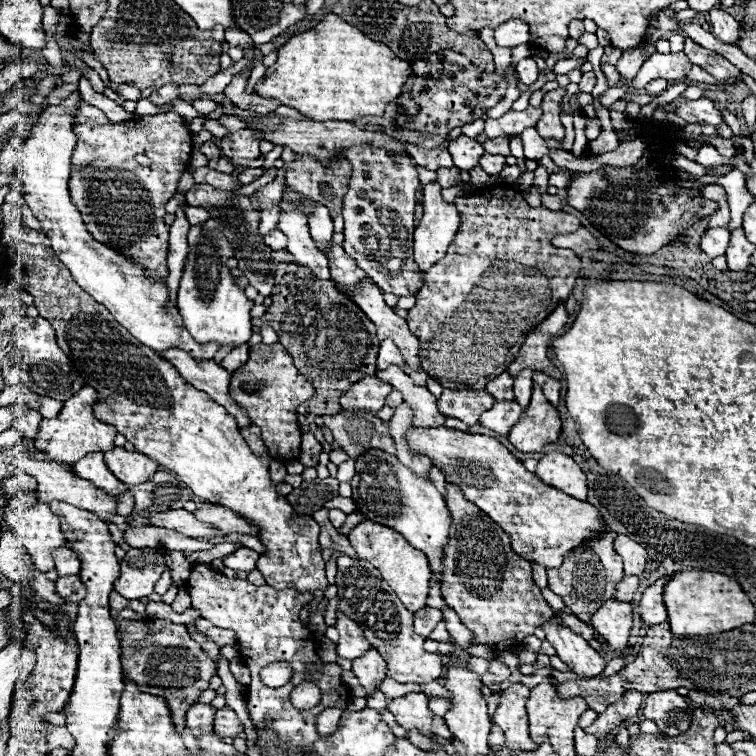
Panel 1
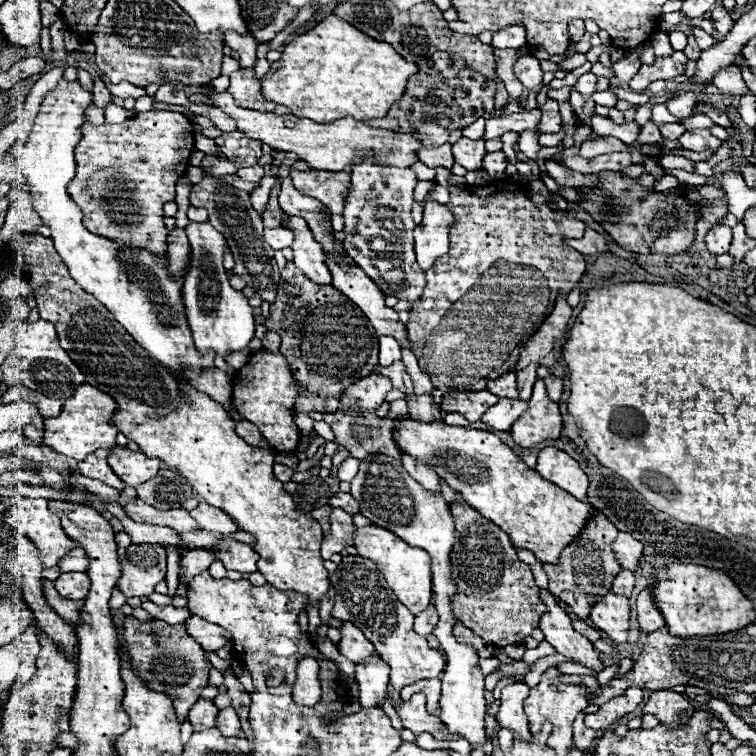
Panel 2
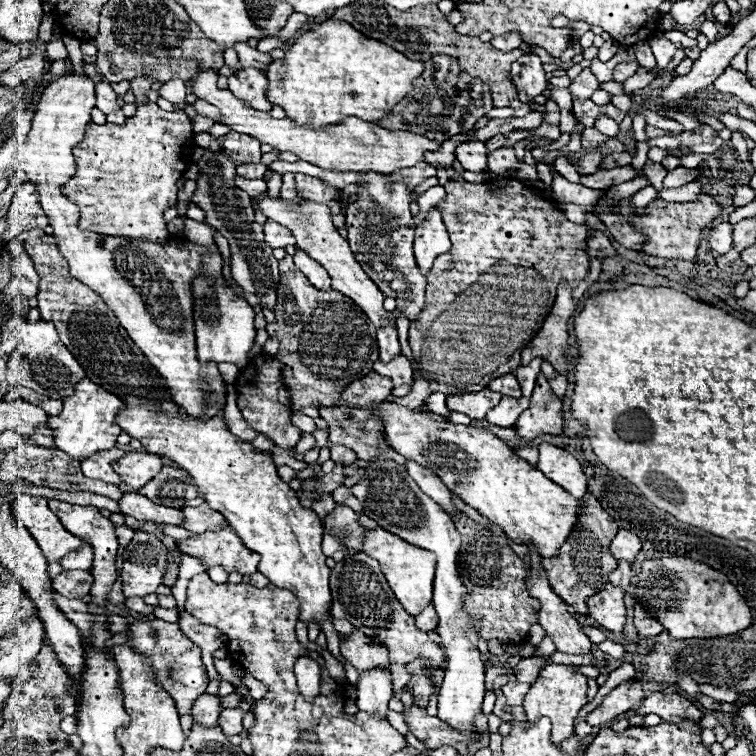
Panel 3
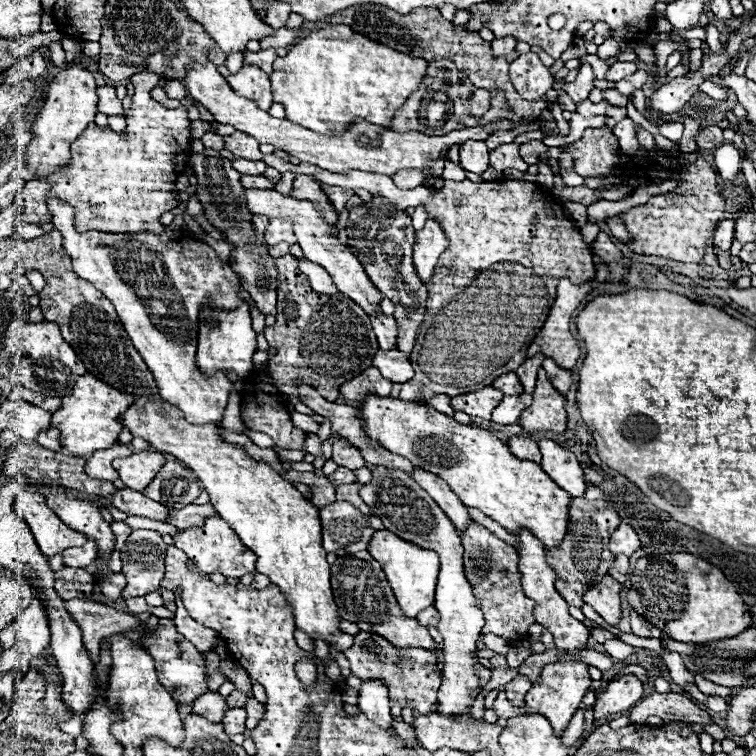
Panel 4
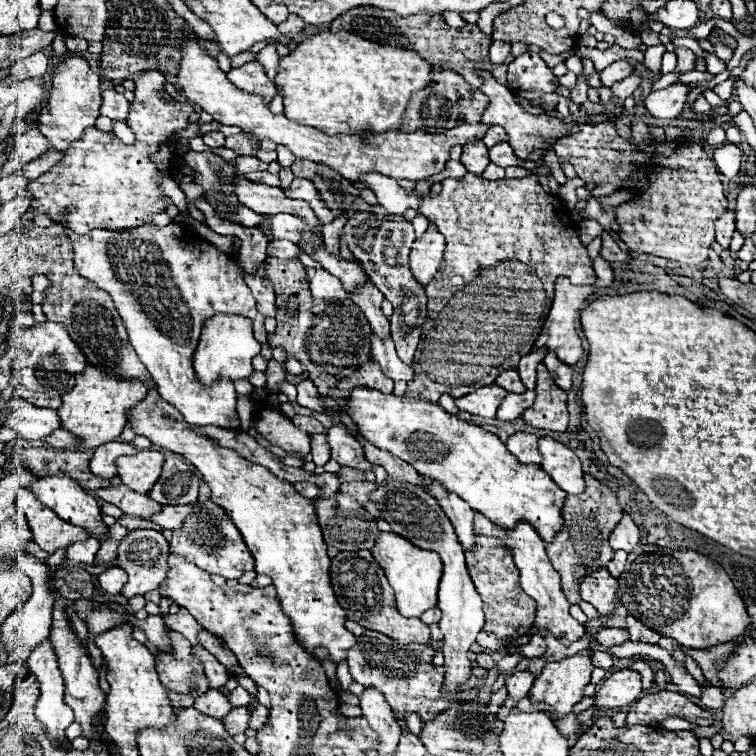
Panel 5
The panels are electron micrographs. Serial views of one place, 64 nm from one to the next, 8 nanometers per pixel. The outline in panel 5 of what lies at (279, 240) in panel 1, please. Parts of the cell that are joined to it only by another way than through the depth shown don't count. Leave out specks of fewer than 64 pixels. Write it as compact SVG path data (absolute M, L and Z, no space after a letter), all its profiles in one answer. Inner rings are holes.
M276 214L272 216L272 236L270 240L290 240L300 242L300 230L304 222L292 214Z

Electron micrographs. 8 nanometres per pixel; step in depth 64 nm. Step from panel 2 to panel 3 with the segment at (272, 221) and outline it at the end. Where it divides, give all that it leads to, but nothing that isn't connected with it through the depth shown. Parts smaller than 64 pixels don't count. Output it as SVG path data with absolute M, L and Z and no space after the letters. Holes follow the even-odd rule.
M268 170L266 178L268 178L268 194L278 196L280 194L280 174L274 170Z

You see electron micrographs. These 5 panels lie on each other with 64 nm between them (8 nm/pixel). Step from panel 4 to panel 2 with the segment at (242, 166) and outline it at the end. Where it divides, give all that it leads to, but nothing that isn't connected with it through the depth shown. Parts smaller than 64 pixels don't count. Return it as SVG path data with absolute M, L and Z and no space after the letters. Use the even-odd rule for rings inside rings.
M256 164L256 166L248 166L248 168L240 168L236 174L246 182L260 182L264 176L264 166Z

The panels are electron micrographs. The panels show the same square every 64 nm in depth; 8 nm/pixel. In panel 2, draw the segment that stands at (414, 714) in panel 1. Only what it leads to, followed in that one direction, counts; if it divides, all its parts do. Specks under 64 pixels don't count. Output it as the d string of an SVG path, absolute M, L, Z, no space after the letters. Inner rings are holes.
M418 692L408 702L400 702L400 706L396 706L396 714L400 716L404 728L412 730L414 734L428 732L436 740L456 740L456 738L460 738L456 734L450 734L448 728L446 728L446 724L438 716L428 714L428 710L424 708L424 704L426 704L424 694Z

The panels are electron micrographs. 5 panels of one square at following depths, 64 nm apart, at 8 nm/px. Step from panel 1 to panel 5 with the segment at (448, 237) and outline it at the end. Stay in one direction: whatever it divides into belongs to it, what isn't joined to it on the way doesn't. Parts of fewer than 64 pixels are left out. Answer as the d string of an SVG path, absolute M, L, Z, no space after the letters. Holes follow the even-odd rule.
M434 224L412 244L410 252L410 270L420 284L428 284L434 278L434 272L440 268L444 256L444 236Z

